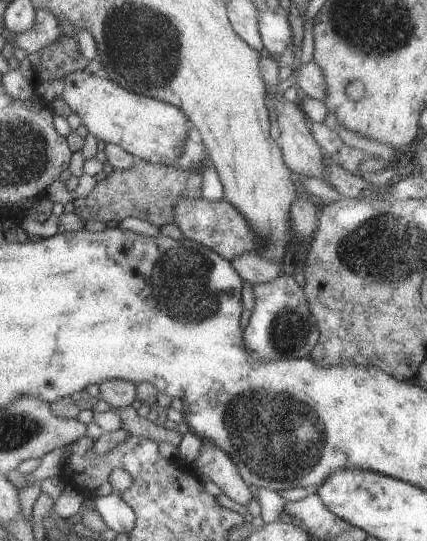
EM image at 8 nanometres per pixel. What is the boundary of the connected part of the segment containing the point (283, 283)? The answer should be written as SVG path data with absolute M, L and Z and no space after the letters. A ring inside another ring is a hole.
M278 274L276 278L258 284L250 284L254 306L250 312L249 323L242 330L244 350L250 358L270 362L278 358L308 357L318 340L316 321L308 310L308 302L301 287L292 275Z

